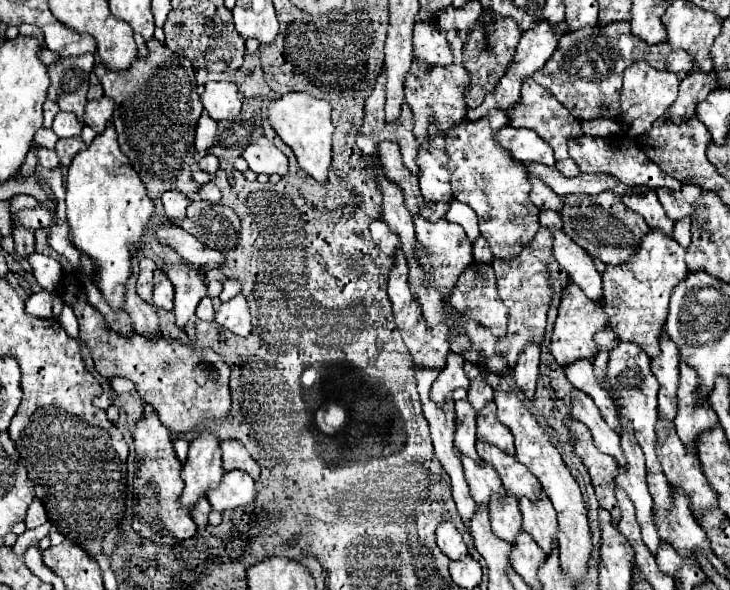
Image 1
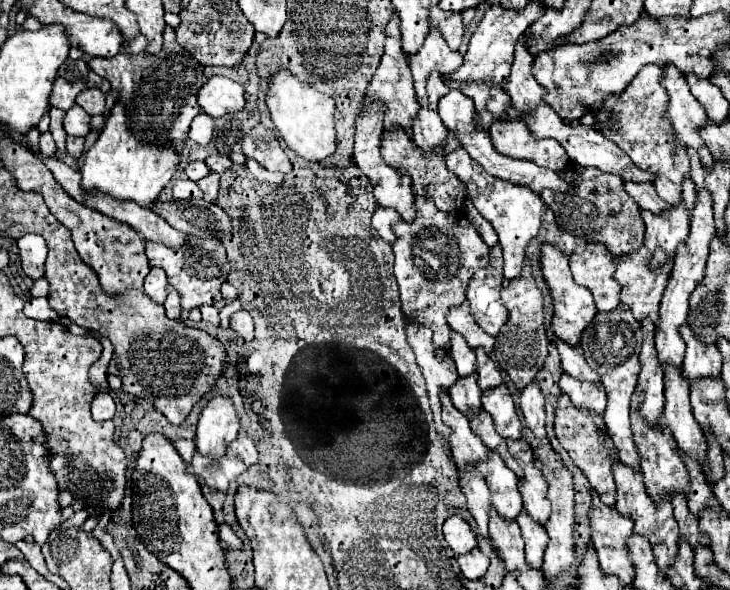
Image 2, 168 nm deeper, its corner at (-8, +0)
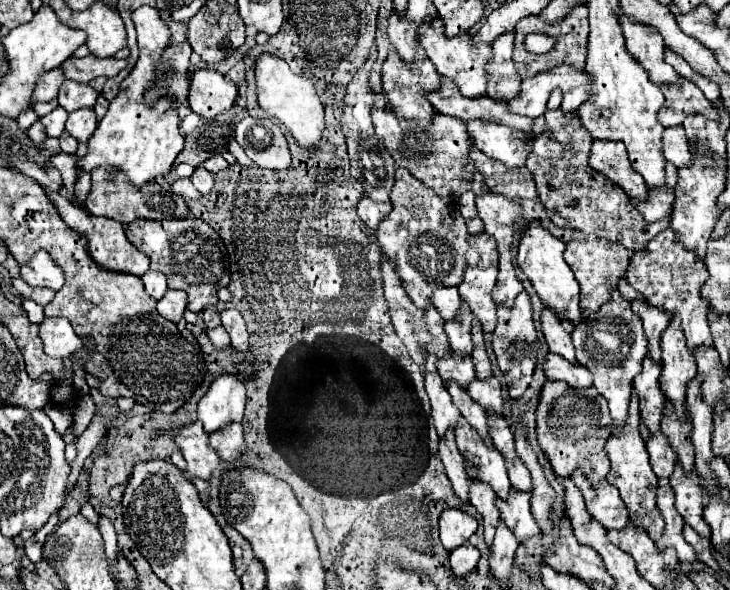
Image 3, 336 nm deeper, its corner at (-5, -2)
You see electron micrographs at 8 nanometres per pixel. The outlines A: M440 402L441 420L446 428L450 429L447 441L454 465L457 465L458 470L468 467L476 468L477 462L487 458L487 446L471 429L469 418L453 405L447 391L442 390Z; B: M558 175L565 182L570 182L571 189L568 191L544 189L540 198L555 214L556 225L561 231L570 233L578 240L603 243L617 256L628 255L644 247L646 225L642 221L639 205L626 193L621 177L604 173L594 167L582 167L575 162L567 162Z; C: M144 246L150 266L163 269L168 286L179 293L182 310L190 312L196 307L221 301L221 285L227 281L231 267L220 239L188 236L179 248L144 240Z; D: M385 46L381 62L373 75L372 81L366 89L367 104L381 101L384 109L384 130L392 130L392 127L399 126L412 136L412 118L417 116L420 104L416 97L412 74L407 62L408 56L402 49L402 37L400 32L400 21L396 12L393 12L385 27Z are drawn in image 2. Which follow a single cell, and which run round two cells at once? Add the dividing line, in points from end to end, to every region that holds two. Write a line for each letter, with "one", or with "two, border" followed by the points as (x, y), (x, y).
A: one
B: one
C: one
D: one

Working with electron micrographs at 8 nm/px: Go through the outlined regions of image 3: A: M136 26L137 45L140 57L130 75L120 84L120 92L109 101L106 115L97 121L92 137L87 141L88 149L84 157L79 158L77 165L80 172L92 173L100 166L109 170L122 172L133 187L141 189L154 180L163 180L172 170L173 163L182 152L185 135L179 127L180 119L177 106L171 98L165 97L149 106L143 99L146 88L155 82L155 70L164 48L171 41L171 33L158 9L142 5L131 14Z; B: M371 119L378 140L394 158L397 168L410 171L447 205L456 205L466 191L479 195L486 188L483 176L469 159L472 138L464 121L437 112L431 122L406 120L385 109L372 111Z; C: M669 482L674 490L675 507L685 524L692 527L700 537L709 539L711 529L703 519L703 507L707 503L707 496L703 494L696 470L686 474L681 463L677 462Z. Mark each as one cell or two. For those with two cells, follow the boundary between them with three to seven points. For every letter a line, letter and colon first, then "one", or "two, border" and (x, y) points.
A: one
B: one
C: one

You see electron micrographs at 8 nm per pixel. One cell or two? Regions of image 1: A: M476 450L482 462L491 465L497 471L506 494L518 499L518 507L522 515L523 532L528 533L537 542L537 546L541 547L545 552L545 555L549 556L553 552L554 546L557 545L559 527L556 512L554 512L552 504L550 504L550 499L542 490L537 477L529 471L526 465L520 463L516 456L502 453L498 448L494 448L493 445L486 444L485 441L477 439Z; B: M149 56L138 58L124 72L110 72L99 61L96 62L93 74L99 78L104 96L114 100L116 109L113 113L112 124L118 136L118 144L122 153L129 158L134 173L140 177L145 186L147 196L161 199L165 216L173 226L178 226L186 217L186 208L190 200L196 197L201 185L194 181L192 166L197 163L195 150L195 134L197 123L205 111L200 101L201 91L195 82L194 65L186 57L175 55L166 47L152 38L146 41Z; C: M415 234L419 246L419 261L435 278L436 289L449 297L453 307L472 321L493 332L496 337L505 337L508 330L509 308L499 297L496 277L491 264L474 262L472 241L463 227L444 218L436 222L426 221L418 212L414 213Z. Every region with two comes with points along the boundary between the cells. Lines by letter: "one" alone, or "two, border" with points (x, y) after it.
A: two, border (541, 489), (538, 494), (539, 498), (534, 502), (524, 496), (518, 500)
B: two, border (159, 197), (167, 190), (177, 190), (190, 199)
C: two, border (474, 262), (469, 264), (460, 273), (449, 297)

